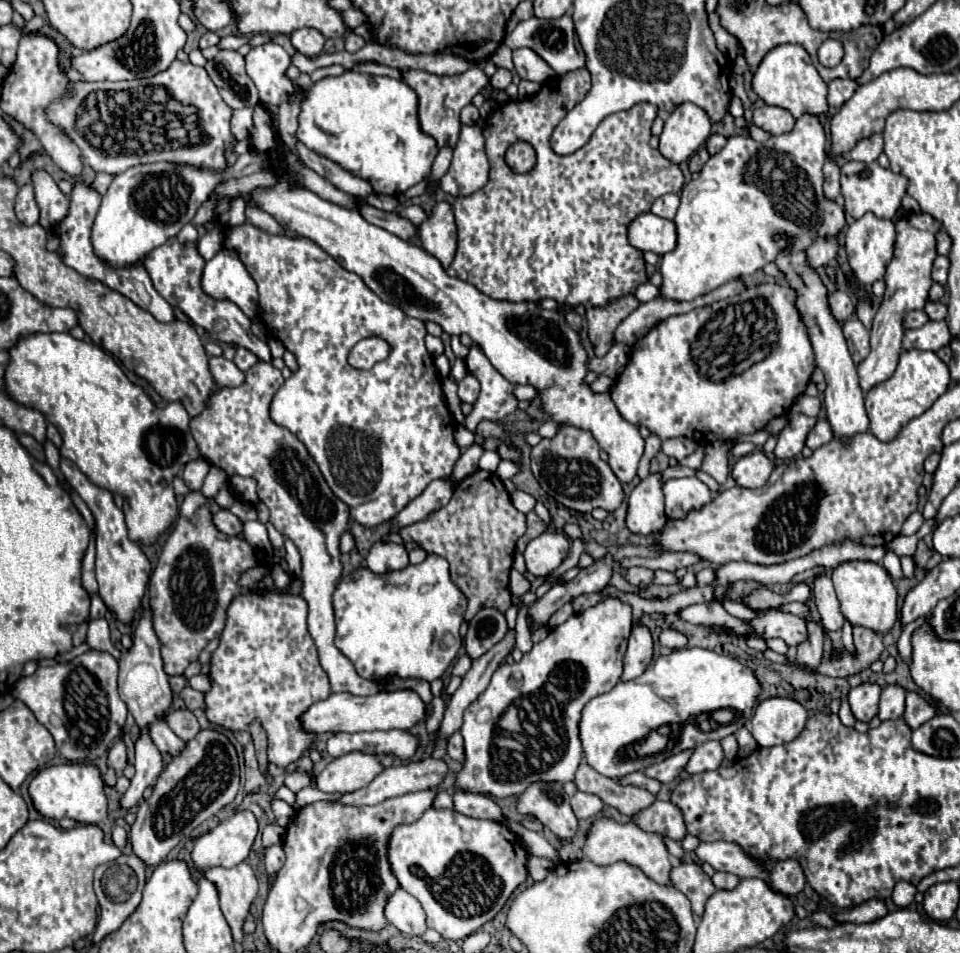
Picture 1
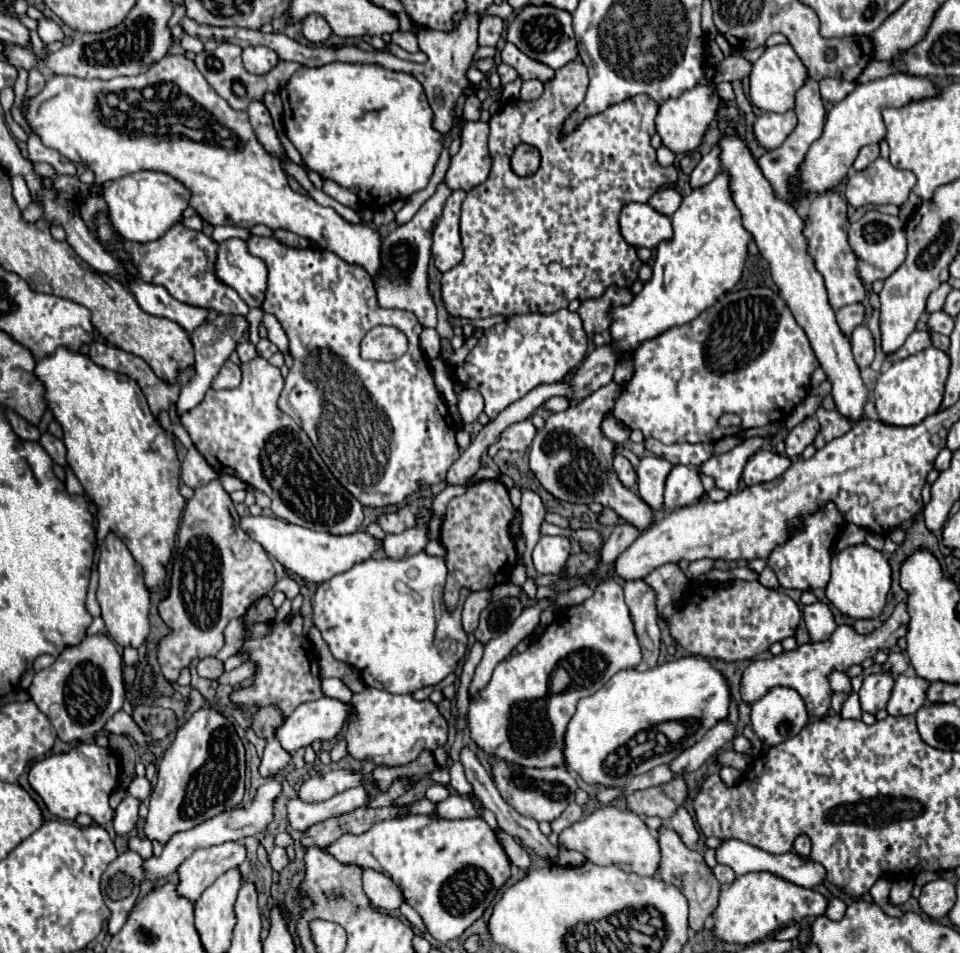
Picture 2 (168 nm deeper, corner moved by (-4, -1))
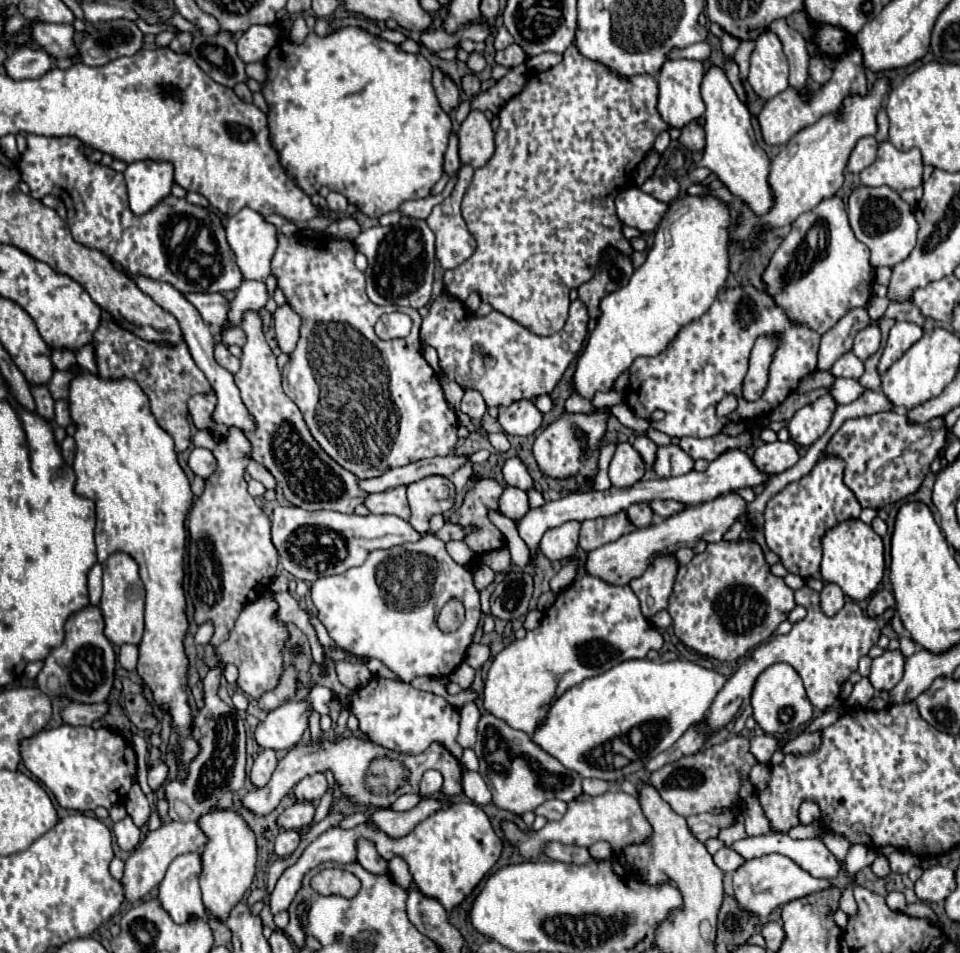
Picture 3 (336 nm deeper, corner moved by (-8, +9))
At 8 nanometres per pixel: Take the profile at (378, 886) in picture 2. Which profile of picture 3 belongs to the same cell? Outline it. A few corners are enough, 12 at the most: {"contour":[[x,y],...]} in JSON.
{"contour":[[360,839],[358,863],[374,875],[390,873],[374,843]]}

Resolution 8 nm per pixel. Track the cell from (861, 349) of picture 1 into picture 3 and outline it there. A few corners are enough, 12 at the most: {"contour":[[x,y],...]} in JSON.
{"contour":[[878,325],[862,329],[852,351],[866,361],[880,349]]}

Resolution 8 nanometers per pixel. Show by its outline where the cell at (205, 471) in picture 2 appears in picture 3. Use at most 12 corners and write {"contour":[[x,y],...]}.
{"contour":[[194,447],[188,467],[194,475],[206,479],[216,469],[210,449]]}

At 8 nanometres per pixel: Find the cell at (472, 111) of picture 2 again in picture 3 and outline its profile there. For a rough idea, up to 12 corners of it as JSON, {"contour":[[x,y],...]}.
{"contour":[[476,75],[462,79],[462,89],[468,97],[480,93],[480,81]]}

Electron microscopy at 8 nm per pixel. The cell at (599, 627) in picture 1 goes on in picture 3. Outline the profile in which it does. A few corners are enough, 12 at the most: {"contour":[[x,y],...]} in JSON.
{"contour":[[580,575],[494,657],[482,707],[532,735],[564,691],[660,651],[630,585]]}

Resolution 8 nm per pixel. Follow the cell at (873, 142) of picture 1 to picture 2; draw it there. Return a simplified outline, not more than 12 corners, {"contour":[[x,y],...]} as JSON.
{"contour":[[878,145],[862,147],[854,169],[866,169],[878,155]]}

